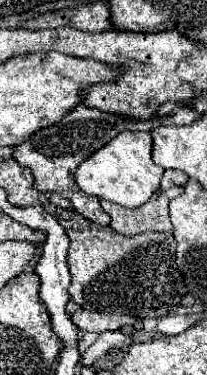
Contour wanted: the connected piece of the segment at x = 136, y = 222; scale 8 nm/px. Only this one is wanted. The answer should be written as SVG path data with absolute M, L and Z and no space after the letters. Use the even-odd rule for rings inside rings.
M172 186L170 190L158 190L144 206L134 208L134 210L126 210L110 200L100 200L100 206L110 214L112 218L110 226L114 228L114 232L122 236L136 236L148 230L172 234L172 224L168 218L168 204L172 198L180 194L182 194L182 188Z

